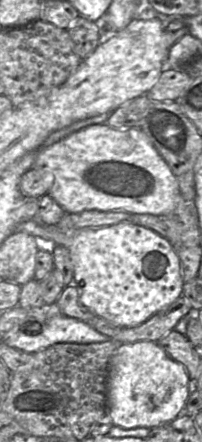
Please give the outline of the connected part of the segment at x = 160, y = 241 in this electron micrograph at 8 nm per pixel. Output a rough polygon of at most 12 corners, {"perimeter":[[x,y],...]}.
{"perimeter":[[132,222],[16,231],[65,247],[81,303],[120,328],[182,295],[167,239]]}

